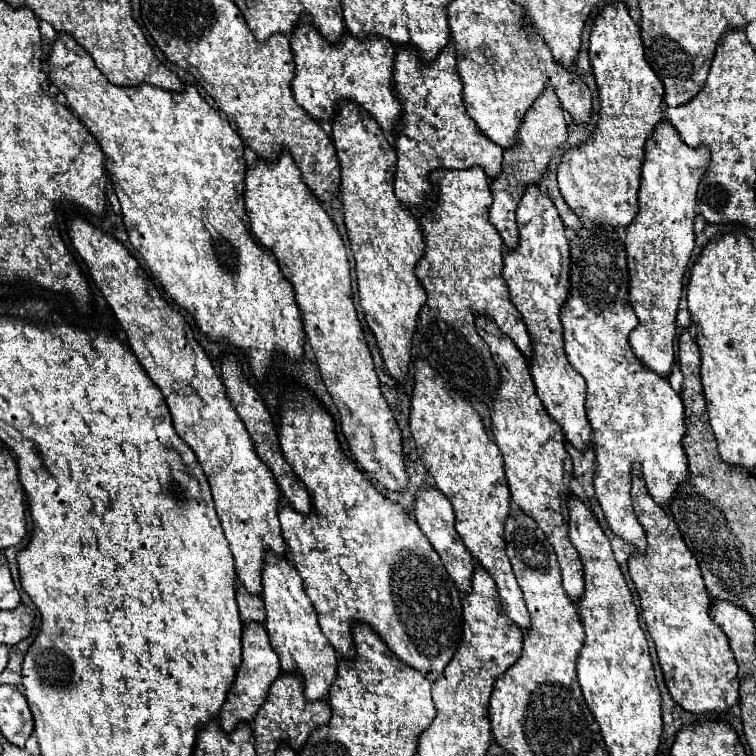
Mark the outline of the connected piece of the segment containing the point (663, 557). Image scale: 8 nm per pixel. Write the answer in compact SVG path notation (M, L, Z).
M636 463L632 467L632 503L634 511L646 531L648 537L648 551L646 555L634 553L628 559L628 571L630 577L636 585L636 591L640 595L640 607L642 607L642 617L646 621L646 629L652 635L656 643L656 653L658 661L664 673L666 687L672 695L672 699L688 713L692 715L702 715L702 713L726 713L734 705L738 705L740 695L738 695L738 667L734 661L734 655L728 647L726 633L720 631L720 627L710 619L710 607L712 599L706 591L704 579L698 571L698 561L694 555L690 555L690 549L686 547L672 515L668 515L664 509L660 509L652 497L646 491L644 479L642 479L642 469Z

